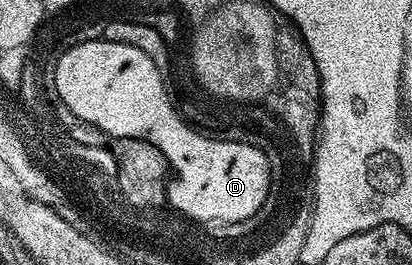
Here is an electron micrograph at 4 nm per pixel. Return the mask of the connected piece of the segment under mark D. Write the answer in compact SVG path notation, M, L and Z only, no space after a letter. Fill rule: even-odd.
M103 39L70 46L56 65L60 104L73 118L101 126L110 137L133 136L155 142L178 163L182 176L174 187L174 199L181 209L188 209L188 219L209 223L250 219L266 203L272 182L270 163L258 147L224 141L184 120L168 98L164 75L138 47Z

